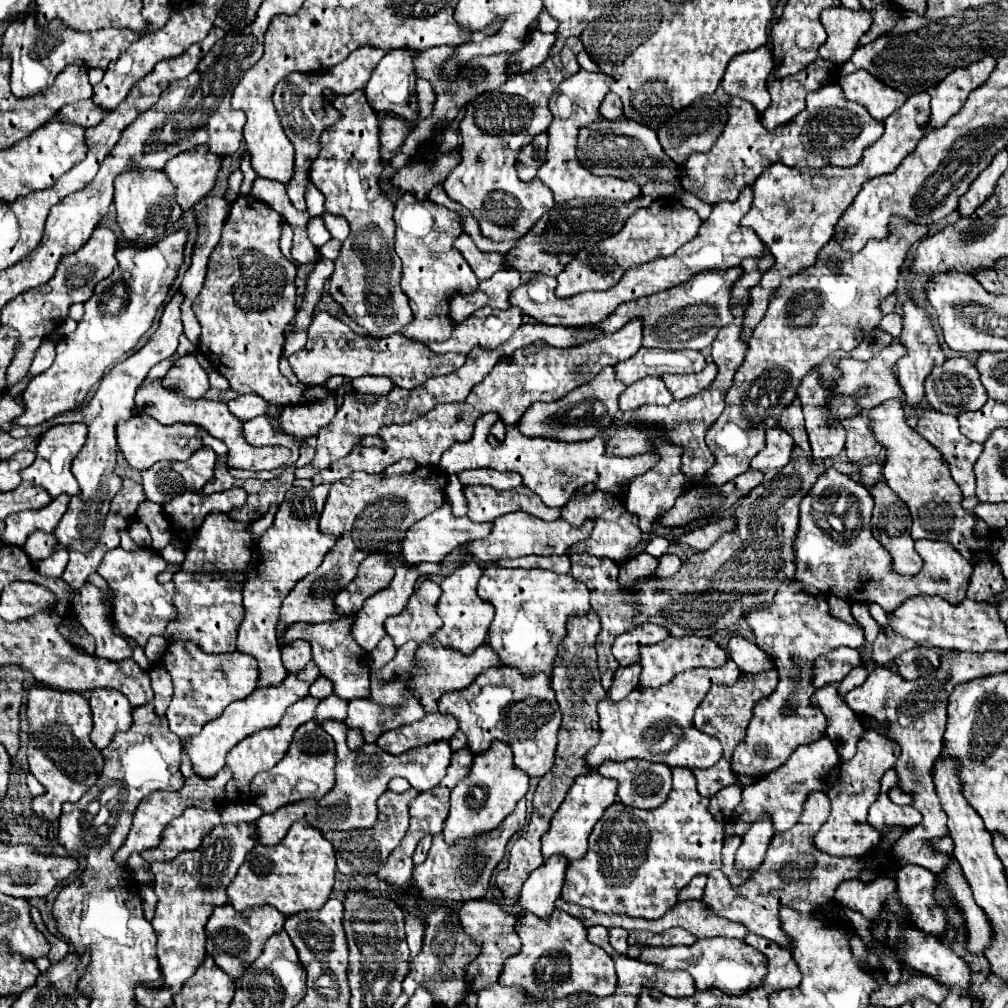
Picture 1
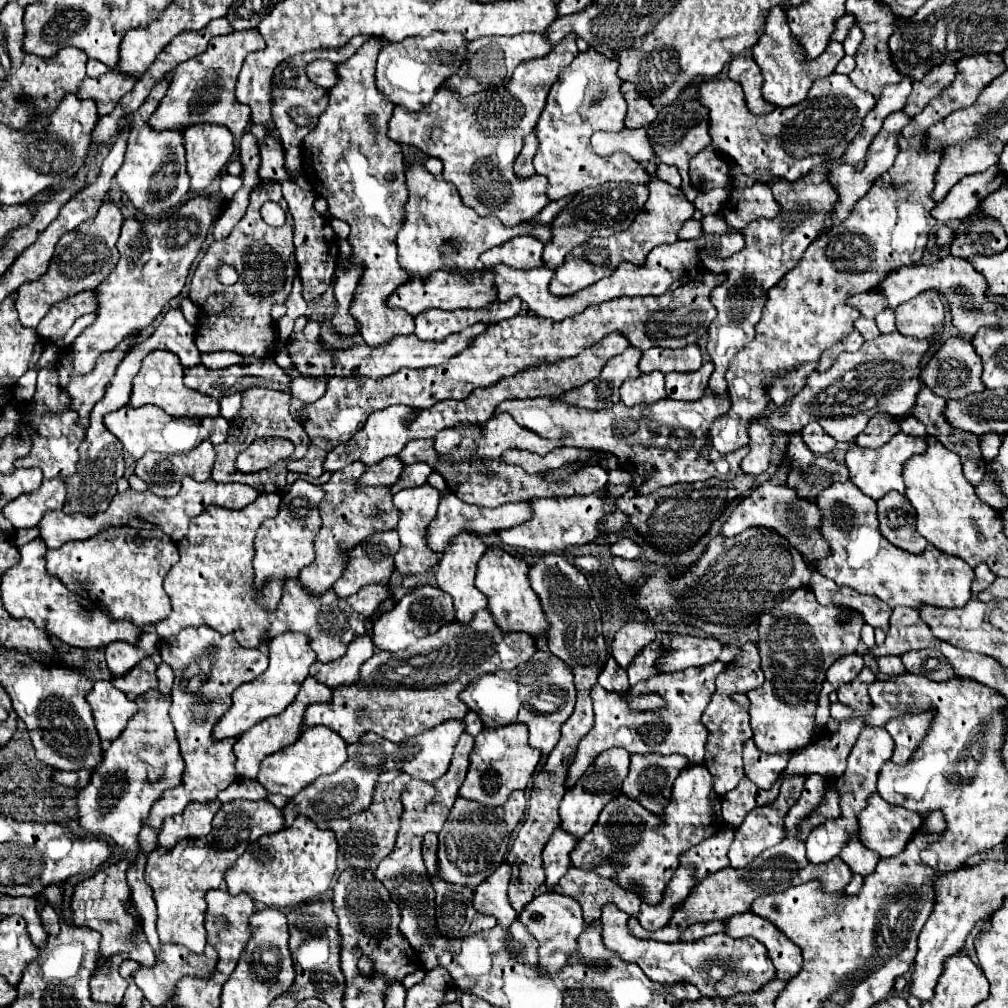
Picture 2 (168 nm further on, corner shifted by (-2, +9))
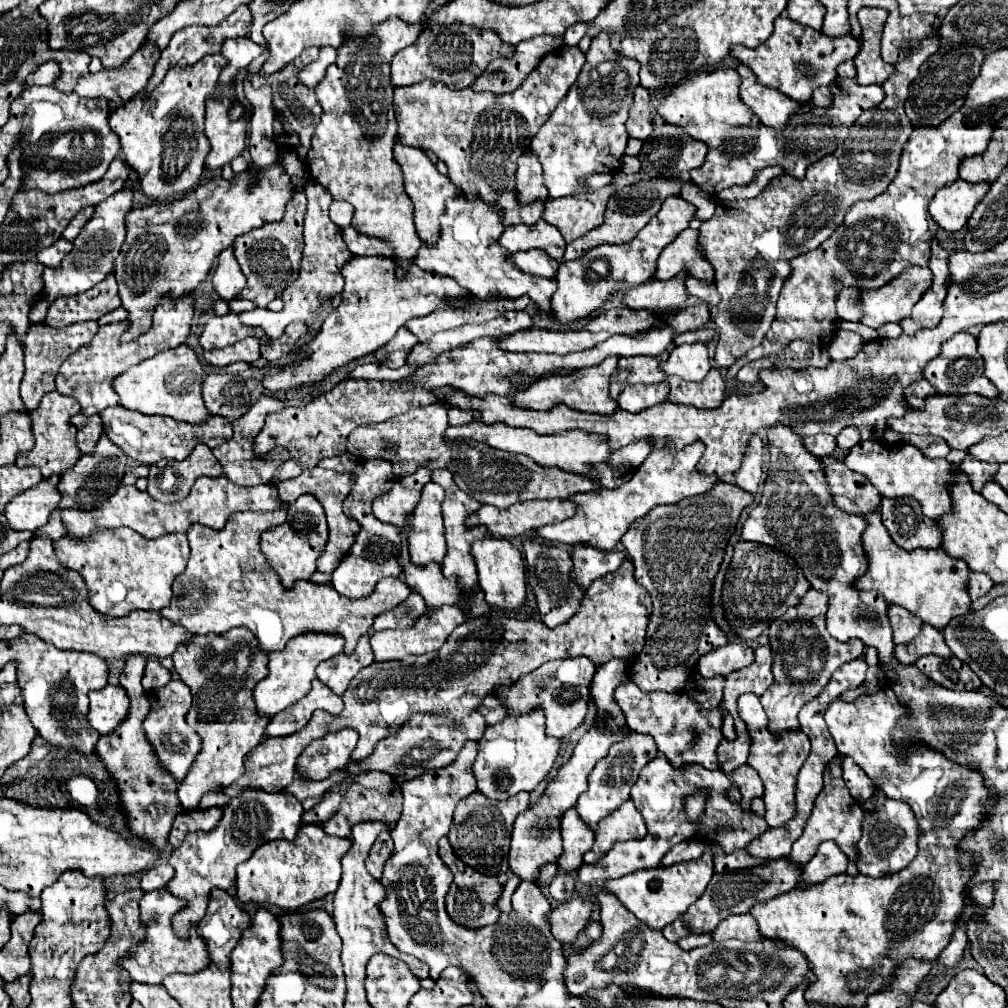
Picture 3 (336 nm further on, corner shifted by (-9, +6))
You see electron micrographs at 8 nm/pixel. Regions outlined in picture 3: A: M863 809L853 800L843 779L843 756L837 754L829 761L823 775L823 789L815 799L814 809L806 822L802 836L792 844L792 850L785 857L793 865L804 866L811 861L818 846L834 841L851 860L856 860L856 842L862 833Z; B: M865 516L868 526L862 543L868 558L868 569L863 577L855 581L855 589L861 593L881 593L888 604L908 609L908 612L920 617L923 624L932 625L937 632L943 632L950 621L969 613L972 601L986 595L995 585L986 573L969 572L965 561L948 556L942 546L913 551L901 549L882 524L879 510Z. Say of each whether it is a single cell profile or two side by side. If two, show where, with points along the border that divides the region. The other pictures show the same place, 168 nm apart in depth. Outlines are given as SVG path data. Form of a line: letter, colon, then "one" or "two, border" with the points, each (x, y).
A: one
B: two, border (969, 572), (966, 588), (972, 600)

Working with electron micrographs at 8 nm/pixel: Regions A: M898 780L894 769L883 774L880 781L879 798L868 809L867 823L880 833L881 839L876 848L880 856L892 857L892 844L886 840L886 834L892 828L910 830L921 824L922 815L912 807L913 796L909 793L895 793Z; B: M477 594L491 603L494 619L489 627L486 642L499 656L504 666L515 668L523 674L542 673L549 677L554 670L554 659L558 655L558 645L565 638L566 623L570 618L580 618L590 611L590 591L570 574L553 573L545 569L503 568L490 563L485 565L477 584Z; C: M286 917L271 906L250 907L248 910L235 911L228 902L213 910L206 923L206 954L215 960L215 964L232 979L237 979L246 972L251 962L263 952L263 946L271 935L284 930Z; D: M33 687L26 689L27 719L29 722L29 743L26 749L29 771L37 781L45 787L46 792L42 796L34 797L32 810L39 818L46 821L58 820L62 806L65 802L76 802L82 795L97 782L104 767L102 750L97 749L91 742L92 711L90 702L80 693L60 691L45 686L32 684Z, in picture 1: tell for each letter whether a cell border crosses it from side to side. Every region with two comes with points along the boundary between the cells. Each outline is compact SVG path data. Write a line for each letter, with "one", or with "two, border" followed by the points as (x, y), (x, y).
A: two, border (892, 787), (887, 793), (888, 798), (896, 804), (911, 806)
B: one
C: one
D: one

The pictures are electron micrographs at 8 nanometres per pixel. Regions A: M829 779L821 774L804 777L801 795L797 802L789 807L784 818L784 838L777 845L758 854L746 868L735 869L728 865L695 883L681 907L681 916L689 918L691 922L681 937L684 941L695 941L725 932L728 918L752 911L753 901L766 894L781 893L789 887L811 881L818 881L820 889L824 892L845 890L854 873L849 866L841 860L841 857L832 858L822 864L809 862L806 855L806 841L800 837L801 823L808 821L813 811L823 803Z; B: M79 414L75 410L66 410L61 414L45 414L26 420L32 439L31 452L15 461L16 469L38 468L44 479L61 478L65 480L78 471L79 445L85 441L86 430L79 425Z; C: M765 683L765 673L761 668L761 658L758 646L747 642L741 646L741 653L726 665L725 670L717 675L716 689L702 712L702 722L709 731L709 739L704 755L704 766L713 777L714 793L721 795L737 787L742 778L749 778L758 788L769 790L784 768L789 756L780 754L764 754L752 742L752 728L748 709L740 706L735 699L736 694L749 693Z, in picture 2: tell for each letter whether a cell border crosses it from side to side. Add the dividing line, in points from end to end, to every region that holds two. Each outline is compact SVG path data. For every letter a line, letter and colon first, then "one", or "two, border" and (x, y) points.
A: two, border (725, 921), (697, 921), (691, 924)
B: one
C: two, border (751, 739), (744, 744), (741, 754), (744, 776)

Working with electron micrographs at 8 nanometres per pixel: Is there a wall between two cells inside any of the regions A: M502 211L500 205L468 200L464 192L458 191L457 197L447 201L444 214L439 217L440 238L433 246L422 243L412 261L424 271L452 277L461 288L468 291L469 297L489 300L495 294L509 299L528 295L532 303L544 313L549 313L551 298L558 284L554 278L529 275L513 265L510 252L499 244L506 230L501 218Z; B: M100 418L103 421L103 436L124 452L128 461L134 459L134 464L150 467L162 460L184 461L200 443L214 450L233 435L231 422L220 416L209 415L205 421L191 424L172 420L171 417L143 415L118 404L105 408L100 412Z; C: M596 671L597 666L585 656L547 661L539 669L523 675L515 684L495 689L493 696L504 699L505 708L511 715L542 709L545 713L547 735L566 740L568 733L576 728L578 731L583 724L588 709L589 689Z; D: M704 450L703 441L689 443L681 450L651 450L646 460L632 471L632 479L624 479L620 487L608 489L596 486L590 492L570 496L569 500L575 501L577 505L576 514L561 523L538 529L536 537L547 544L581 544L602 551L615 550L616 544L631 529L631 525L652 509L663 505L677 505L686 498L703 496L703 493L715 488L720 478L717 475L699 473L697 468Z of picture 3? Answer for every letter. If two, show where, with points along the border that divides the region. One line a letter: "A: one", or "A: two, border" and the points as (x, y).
A: one
B: one
C: one
D: one

